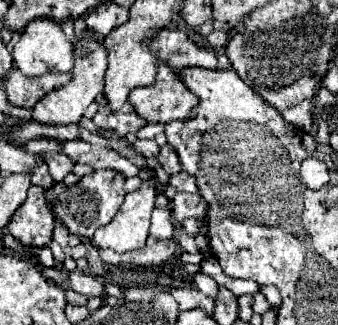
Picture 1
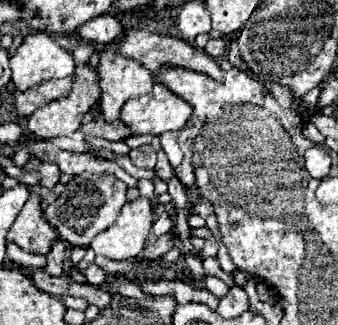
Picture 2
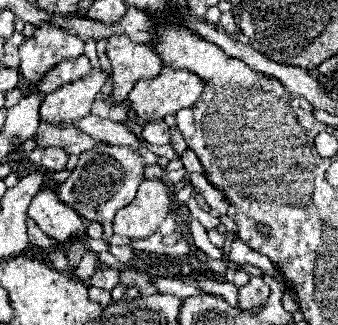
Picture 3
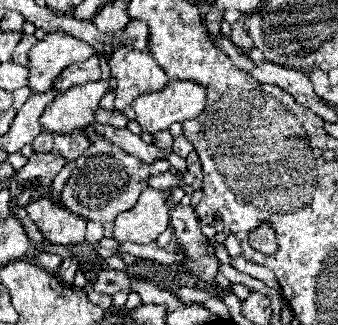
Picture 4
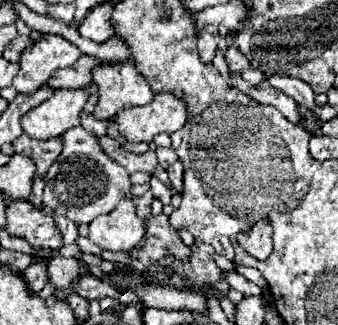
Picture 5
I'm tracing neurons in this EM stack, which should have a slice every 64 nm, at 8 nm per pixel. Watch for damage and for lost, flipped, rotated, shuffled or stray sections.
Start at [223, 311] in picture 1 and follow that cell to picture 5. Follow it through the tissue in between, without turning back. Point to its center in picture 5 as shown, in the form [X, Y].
[250, 312]

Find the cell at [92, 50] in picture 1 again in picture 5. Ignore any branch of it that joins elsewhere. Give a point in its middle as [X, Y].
[50, 120]

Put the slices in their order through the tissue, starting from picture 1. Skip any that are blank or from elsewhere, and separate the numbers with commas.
1, 2, 3, 4, 5

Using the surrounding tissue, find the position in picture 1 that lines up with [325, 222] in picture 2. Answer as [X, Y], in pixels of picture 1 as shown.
[322, 230]

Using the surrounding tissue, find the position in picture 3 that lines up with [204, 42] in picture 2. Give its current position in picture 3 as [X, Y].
[212, 15]

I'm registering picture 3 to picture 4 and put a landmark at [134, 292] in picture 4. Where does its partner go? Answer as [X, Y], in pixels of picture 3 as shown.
[135, 286]

